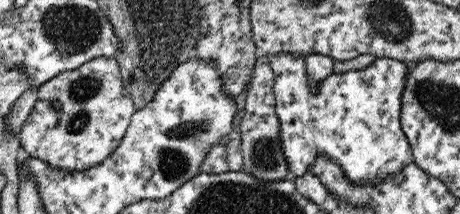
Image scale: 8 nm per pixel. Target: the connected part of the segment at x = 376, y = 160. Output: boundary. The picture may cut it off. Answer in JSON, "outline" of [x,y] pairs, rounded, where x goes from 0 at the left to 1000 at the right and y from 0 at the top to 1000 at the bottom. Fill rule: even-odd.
{"outline":[[[600,243],[585,262],[587,299],[598,346],[593,425],[598,458],[598,519],[604,537],[604,565],[609,565],[609,687],[613,687],[613,715],[617,715],[617,743],[626,762],[626,832],[652,832],[659,813],[674,808],[674,780],[678,762],[693,734],[704,729],[713,743],[722,743],[743,799],[748,818],[757,827],[757,846],[765,864],[791,864],[802,874],[804,864],[820,864],[826,846],[839,846],[846,822],[859,818],[876,794],[880,776],[898,762],[896,696],[874,593],[870,589],[870,505],[874,486],[874,421],[878,421],[878,383],[883,383],[883,327],[887,304],[883,290],[846,271],[815,271],[809,299],[802,299],[791,327],[772,327],[757,336],[722,336],[713,364],[704,364],[691,411],[685,411],[672,379],[672,355],[663,313],[663,271],[659,252],[643,252],[641,243]]]}

